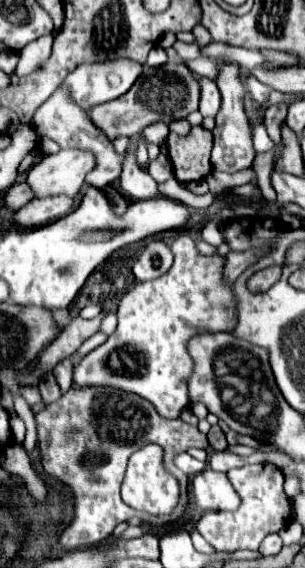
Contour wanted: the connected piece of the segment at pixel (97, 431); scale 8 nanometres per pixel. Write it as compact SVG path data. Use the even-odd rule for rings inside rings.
M71 387L59 401L35 415L39 449L45 471L63 481L75 495L75 519L71 523L73 549L93 547L105 541L117 523L129 517L143 517L121 501L119 489L125 475L127 461L133 451L145 443L157 443L165 449L165 457L175 457L189 447L207 449L207 435L197 425L183 423L181 419L165 419L155 407L127 391L113 387Z

